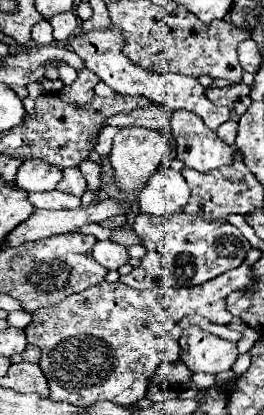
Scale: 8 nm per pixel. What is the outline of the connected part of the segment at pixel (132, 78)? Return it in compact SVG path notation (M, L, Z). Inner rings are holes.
M110 27L106 31L90 31L86 35L78 35L72 41L72 49L76 51L76 55L80 55L86 61L86 67L92 69L116 93L124 93L124 95L144 95L144 97L152 99L154 103L166 105L170 109L186 109L186 111L192 111L196 115L200 115L204 119L206 127L210 127L212 131L218 129L218 125L222 125L224 121L230 119L230 109L212 103L206 97L206 89L200 85L200 81L196 77L178 75L178 73L158 75L158 73L146 71L146 69L134 65L132 61L128 61L126 55L122 55L122 51L118 47L118 41L122 41L120 31L116 31L116 27Z

